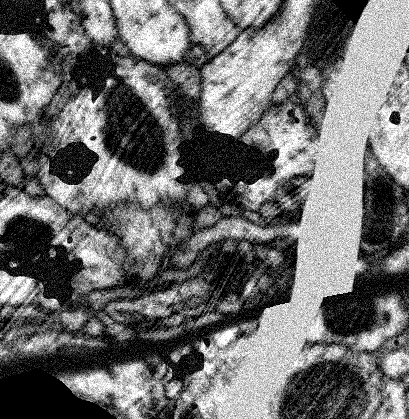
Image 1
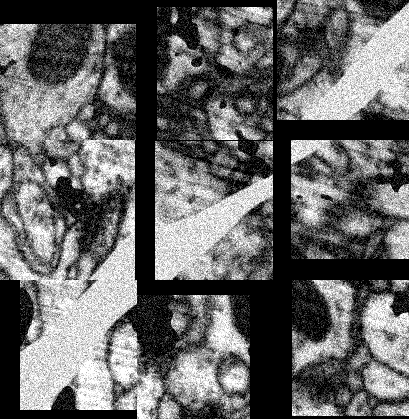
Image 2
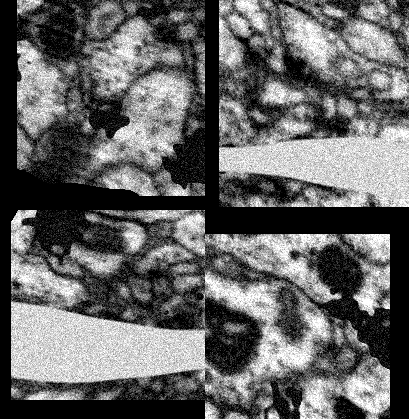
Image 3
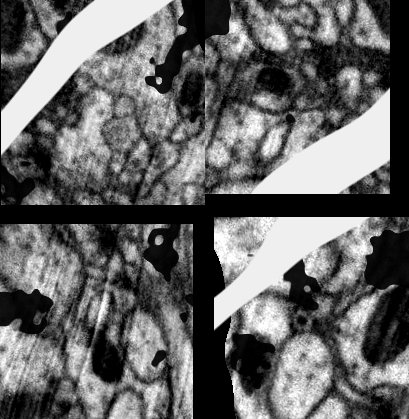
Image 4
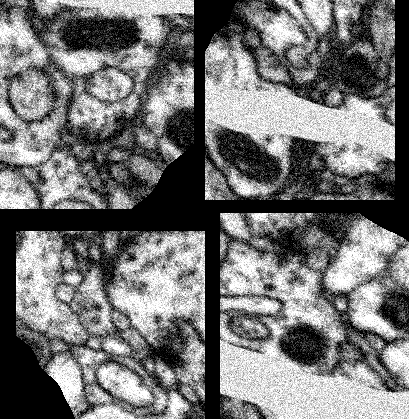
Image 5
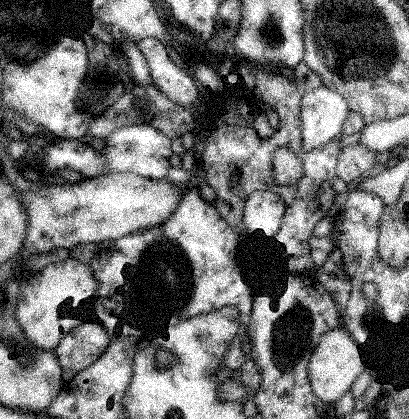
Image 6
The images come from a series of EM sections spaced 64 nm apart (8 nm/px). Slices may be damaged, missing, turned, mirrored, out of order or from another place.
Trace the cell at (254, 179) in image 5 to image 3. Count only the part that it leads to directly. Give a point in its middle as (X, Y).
(100, 245)

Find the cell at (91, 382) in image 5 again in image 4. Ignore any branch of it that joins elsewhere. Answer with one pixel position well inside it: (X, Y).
(166, 153)

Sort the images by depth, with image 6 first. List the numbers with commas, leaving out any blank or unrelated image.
6, 3, 1, 4, 2, 5

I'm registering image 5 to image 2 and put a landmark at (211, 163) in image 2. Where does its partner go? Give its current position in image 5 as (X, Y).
(357, 192)

